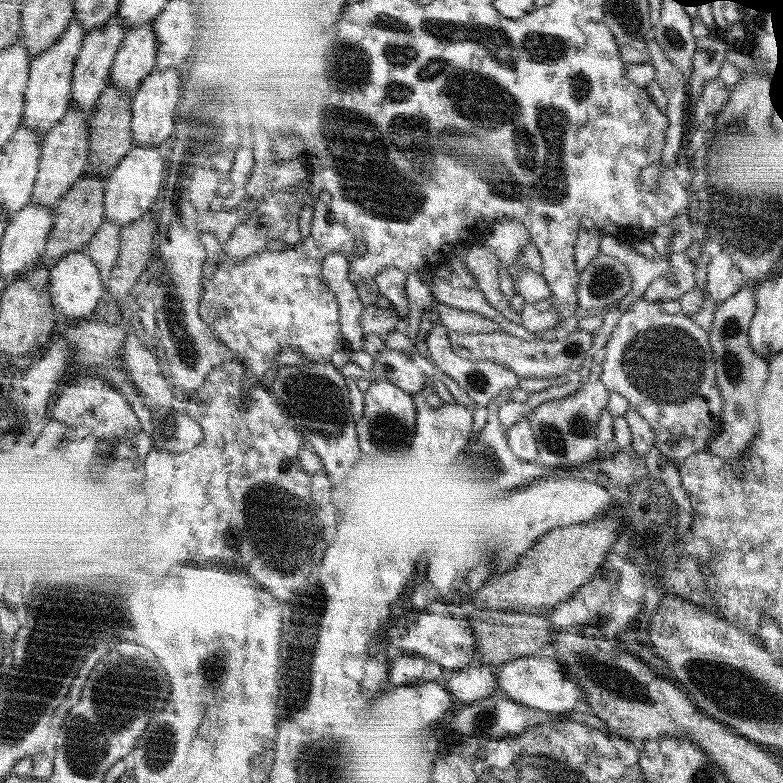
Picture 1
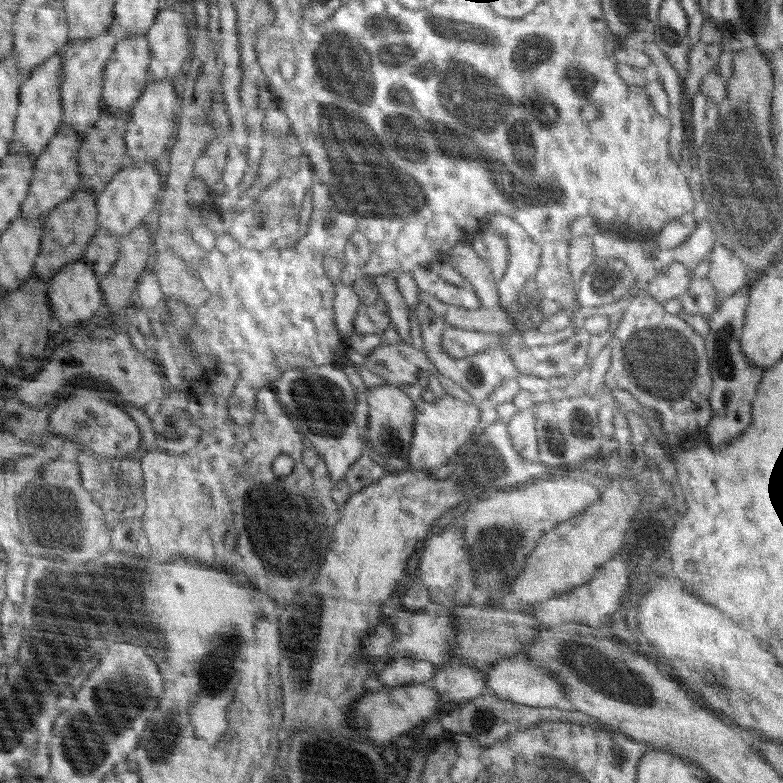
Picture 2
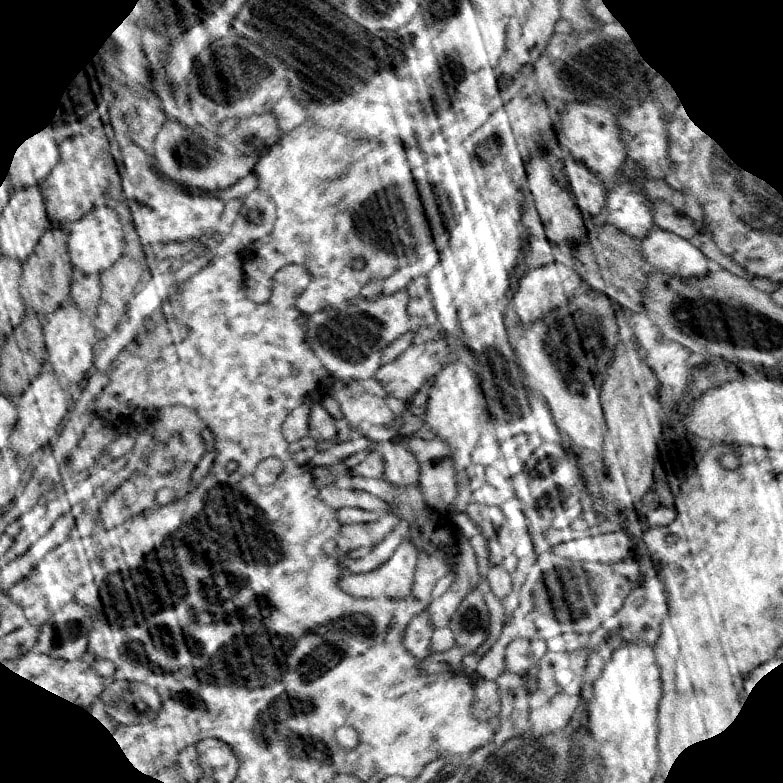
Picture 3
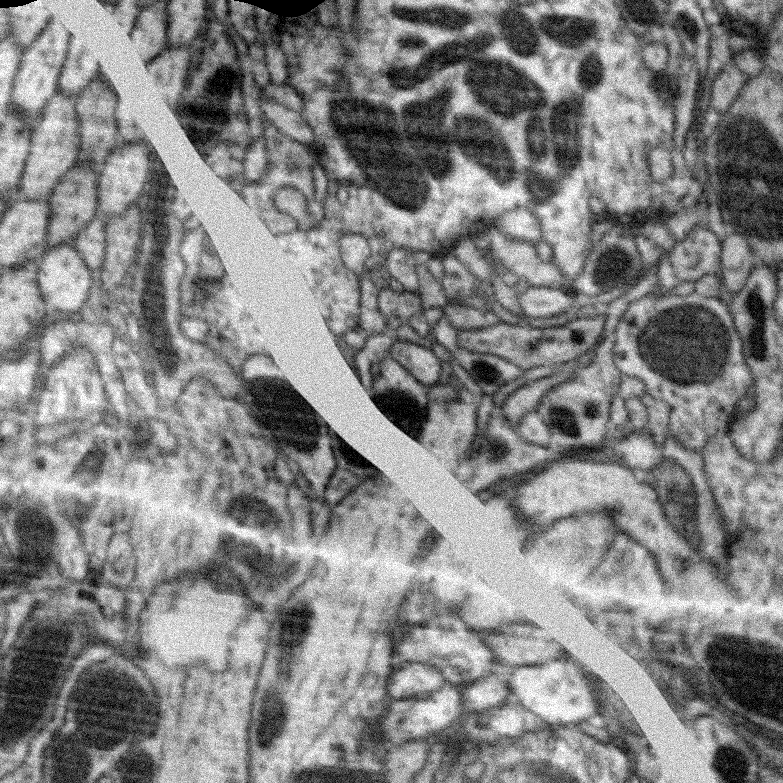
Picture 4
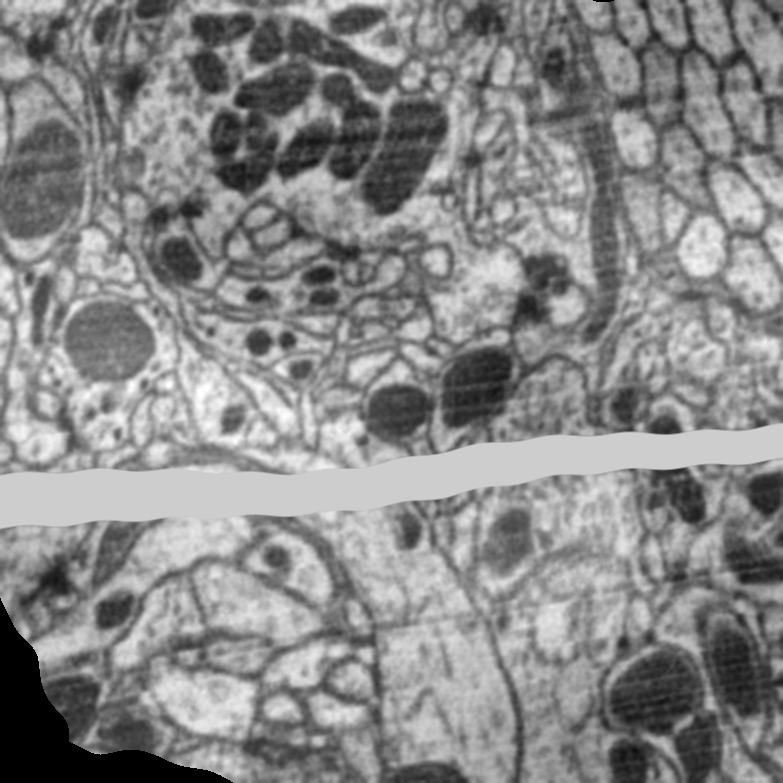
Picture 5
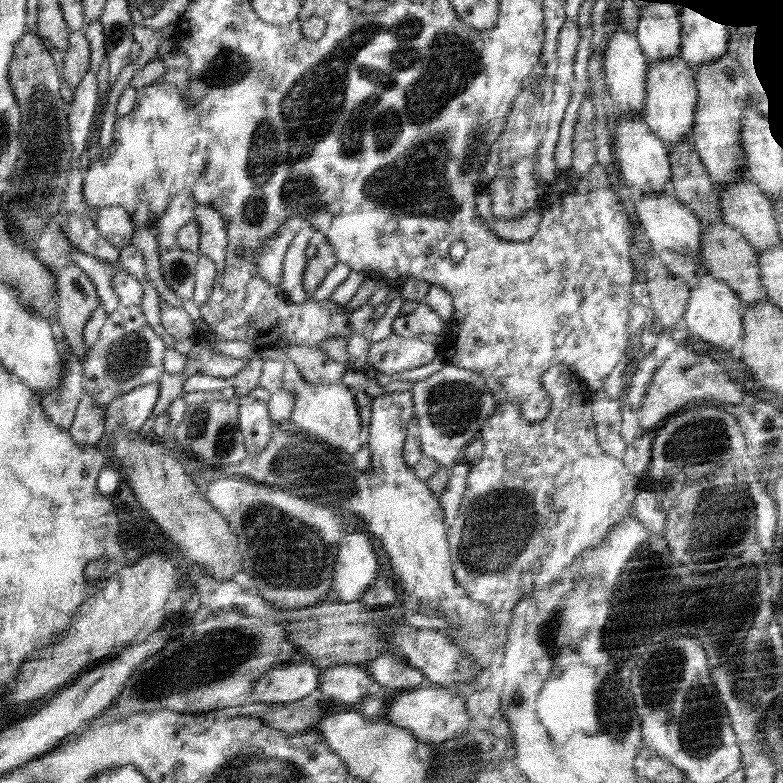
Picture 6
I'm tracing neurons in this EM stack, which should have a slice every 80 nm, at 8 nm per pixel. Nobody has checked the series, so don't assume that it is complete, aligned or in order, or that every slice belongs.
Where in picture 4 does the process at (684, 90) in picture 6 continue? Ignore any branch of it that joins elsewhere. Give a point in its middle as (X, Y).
(150, 38)

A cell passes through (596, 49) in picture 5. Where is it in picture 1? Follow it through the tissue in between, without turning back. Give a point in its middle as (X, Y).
(153, 111)

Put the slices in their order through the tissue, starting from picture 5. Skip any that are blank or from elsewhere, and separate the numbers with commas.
5, 4, 1, 2, 3, 6

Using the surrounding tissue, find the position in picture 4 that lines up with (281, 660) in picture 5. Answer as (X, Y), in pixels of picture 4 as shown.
(500, 652)

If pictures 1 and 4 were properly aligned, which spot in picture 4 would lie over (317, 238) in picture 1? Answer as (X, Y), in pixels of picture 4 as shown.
(330, 220)

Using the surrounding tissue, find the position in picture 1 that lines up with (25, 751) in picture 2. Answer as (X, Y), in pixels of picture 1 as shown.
(25, 751)

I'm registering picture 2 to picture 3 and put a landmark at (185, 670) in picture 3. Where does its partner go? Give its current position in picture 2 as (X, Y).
(427, 47)

